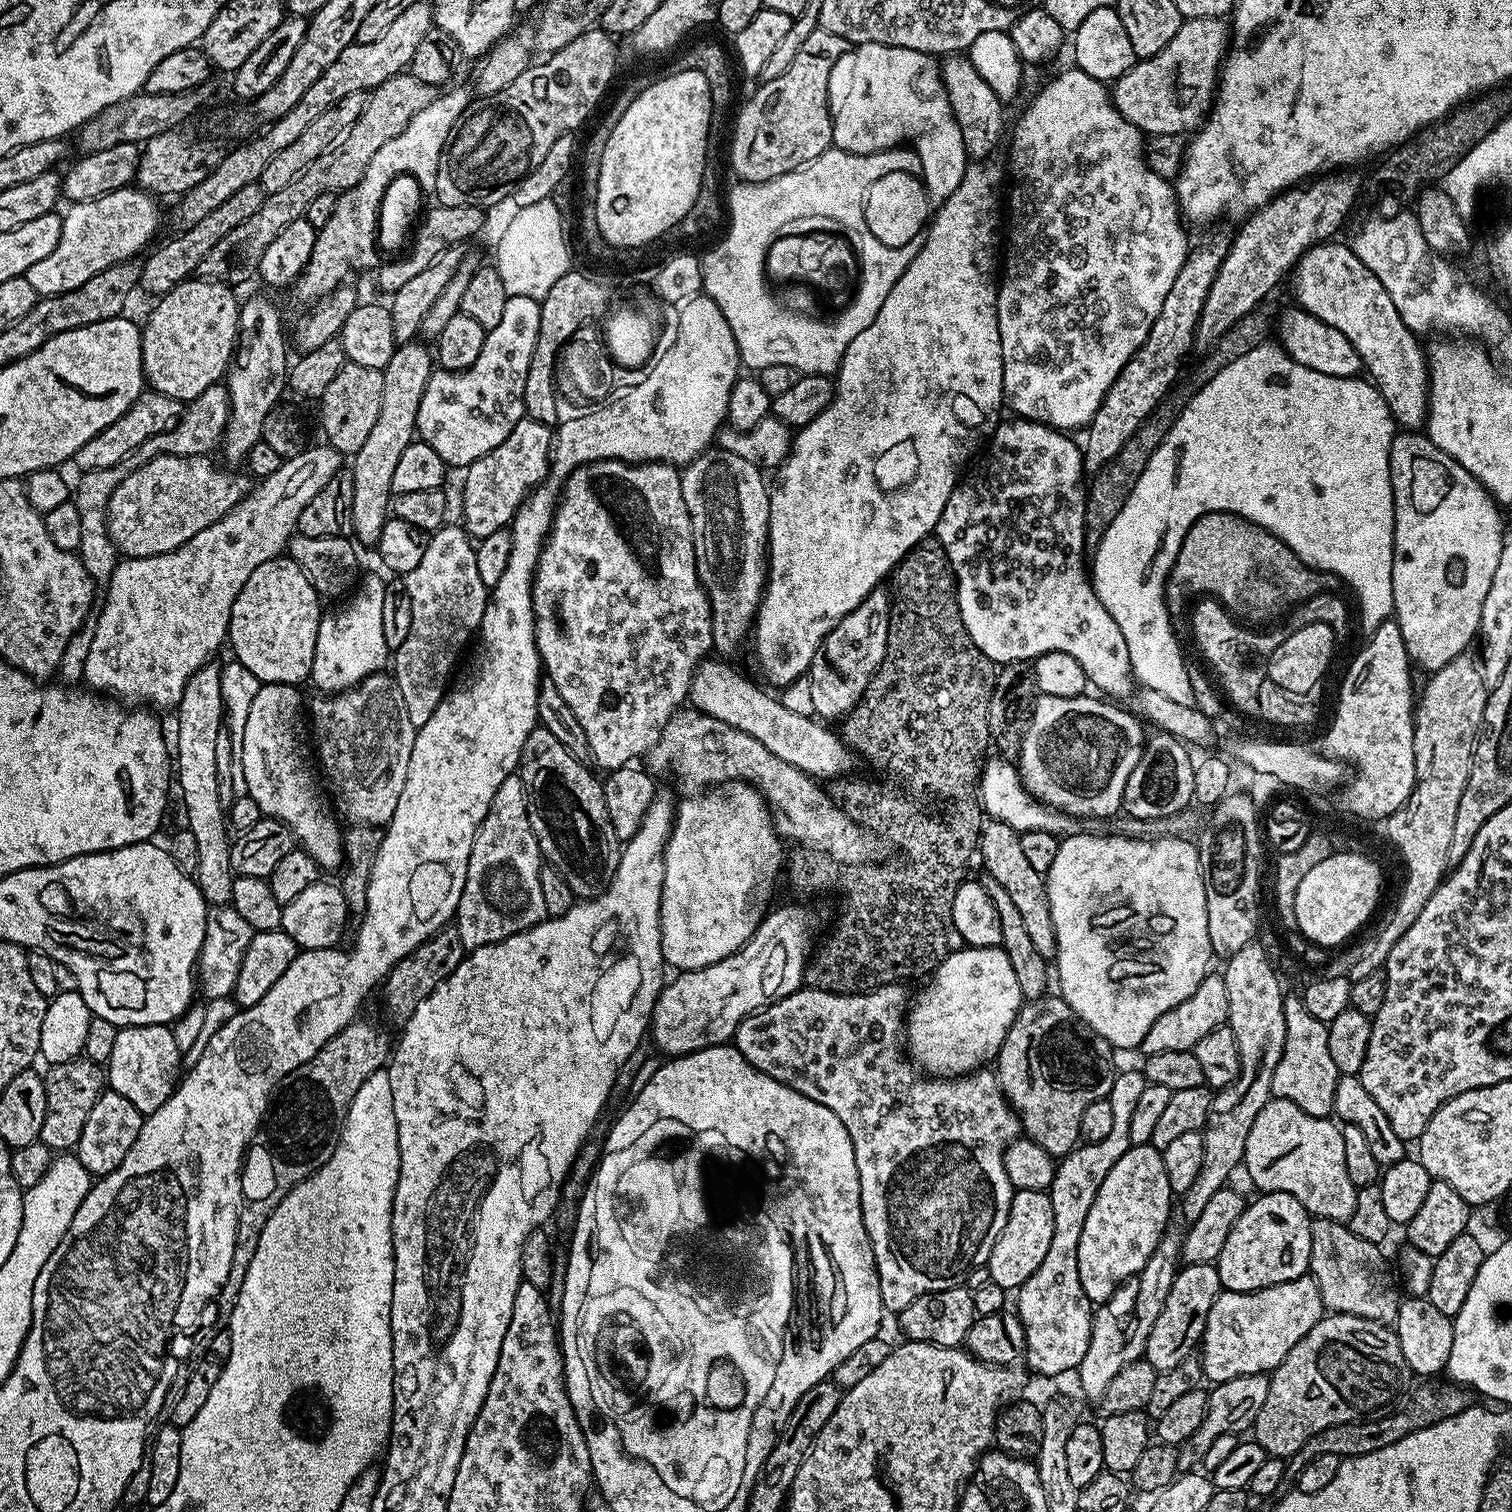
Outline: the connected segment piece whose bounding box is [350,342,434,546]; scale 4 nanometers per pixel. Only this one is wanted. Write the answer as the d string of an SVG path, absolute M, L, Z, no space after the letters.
M420 343L399 345L390 362L382 369L382 410L378 410L378 419L374 421L366 442L362 442L360 449L351 457L350 471L354 478L352 536L361 545L379 545L382 530L390 519L390 505L394 499L394 470L398 467L406 446L410 446L418 436L418 408L422 406L422 394L426 394L426 382L430 382L434 371L433 353L429 345L427 348Z

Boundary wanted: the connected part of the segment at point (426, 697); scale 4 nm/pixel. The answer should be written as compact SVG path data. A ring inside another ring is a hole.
M446 524L433 533L427 542L422 562L403 577L406 590L410 590L410 634L406 642L395 649L394 675L402 699L406 701L406 714L415 728L421 728L434 714L449 691L447 676L451 674L460 651L480 630L480 623L490 599L490 588L478 574L478 558L471 537L461 525Z

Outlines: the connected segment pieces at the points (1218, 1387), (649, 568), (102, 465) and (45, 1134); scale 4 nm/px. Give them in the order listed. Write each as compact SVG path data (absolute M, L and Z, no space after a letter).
M1250 1374L1230 1378L1221 1384L1212 1384L1208 1392L1206 1418L1202 1418L1202 1426L1194 1430L1194 1434L1178 1448L1178 1466L1181 1473L1193 1471L1203 1461L1206 1450L1214 1443L1214 1438L1222 1438L1222 1434L1241 1434L1253 1427L1258 1418L1258 1410L1266 1402L1269 1392L1268 1376L1264 1374Z
M595 460L577 468L566 481L556 506L556 516L552 519L552 531L540 551L536 576L532 579L532 605L536 614L536 648L540 651L543 669L582 724L592 751L591 759L597 764L595 767L603 770L623 768L639 761L636 760L639 756L647 757L670 718L685 707L696 668L714 648L711 602L697 572L694 530L686 510L686 498L682 498L680 472L663 462L629 464L627 460Z
M151 390L141 392L139 398L130 406L130 410L126 410L126 414L122 414L122 418L118 418L118 422L110 422L110 426L106 426L106 430L94 434L94 438L90 438L90 442L86 442L86 446L82 446L82 450L76 452L74 465L76 464L77 473L106 470L106 466L114 466L118 462L122 462L122 458L126 458L126 454L130 454L138 446L142 446L142 442L174 427L180 421L181 411L181 401L161 392Z
M77 1058L53 1064L47 1071L43 1073L46 1086L46 1118L42 1118L39 1143L53 1150L75 1149L82 1134L82 1126L86 1126L90 1110L94 1110L94 1102L98 1102L101 1092L105 1091L105 1069L90 1059Z

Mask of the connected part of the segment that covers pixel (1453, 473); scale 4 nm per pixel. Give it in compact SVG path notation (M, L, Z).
M1404 430L1392 437L1392 449L1390 450L1390 478L1392 479L1392 493L1394 494L1394 542L1392 543L1392 606L1396 625L1402 630L1404 645L1409 657L1417 665L1435 670L1446 666L1456 656L1465 651L1464 648L1473 639L1477 639L1480 630L1480 619L1482 618L1482 604L1486 602L1486 594L1490 594L1490 584L1494 582L1494 572L1498 570L1498 560L1502 555L1506 532L1504 532L1504 520L1500 517L1501 505L1496 499L1484 489L1482 482L1466 470L1450 454L1443 452L1435 439L1427 440L1420 436L1419 431Z

